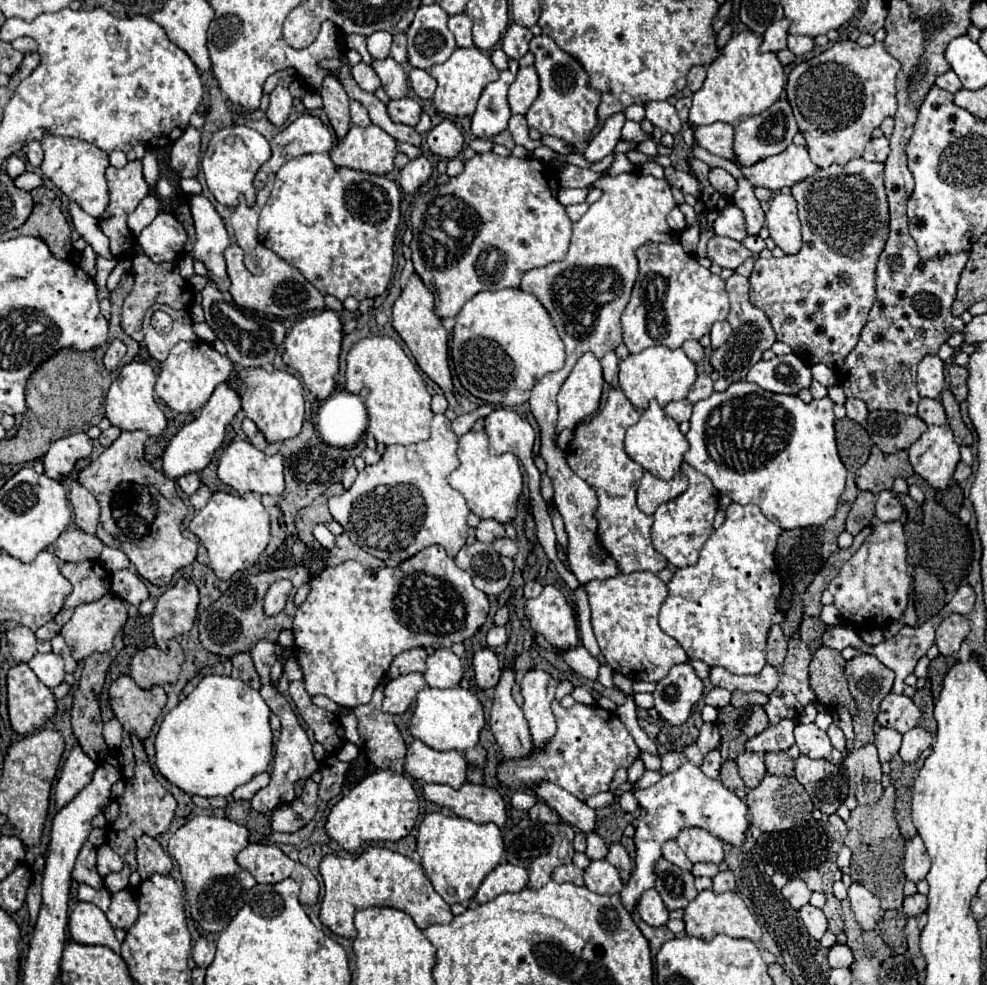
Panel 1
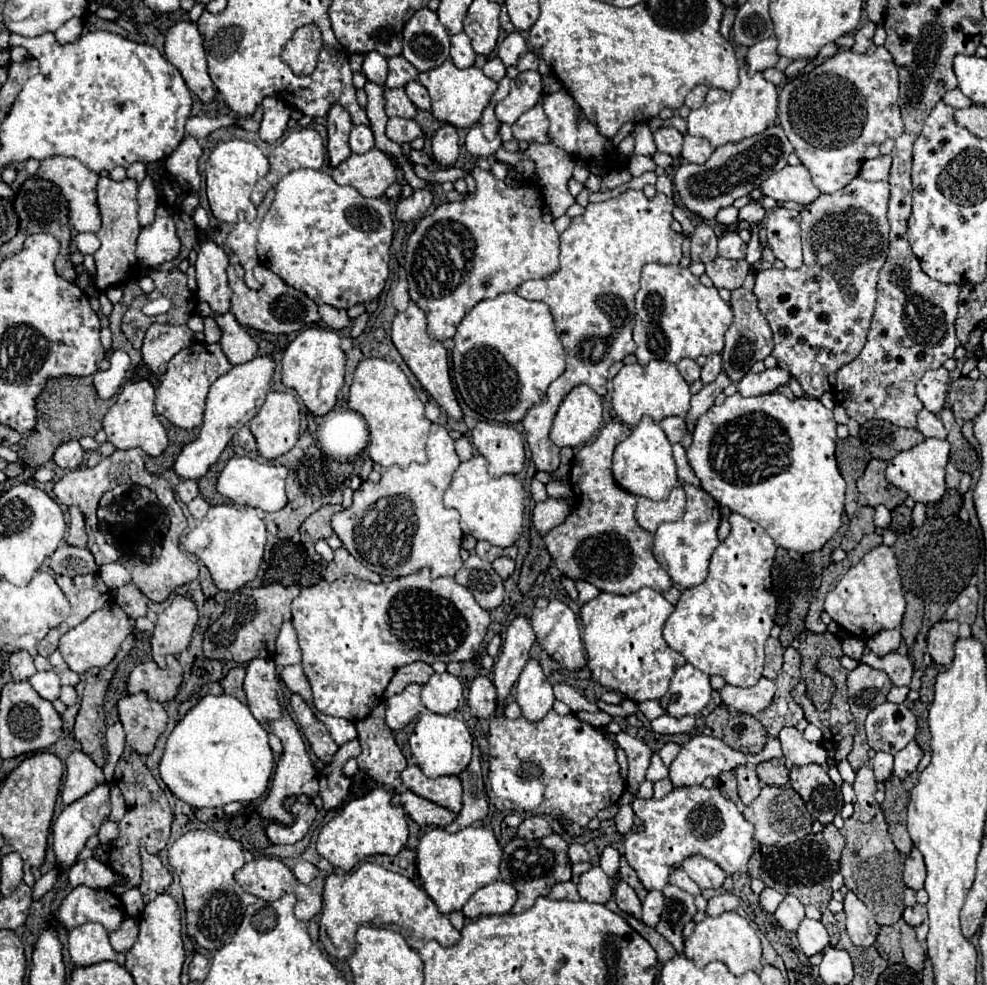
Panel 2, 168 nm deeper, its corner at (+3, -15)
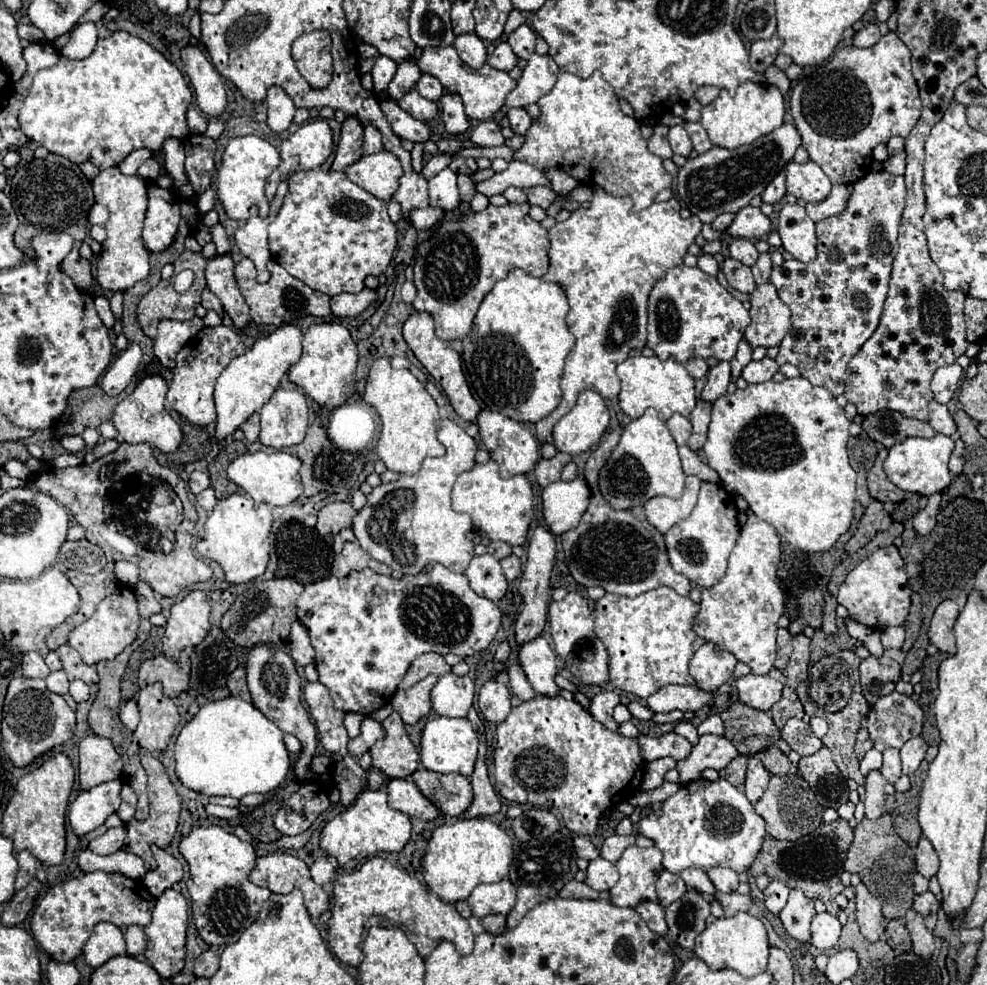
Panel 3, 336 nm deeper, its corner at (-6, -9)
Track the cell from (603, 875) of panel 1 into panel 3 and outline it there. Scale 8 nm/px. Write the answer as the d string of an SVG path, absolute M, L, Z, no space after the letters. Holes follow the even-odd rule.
M605 858L591 860L585 874L587 874L587 876L585 876L585 882L587 882L593 890L597 890L597 892L603 892L603 890L613 888L615 882L619 880L619 872L617 872L615 864L607 862Z

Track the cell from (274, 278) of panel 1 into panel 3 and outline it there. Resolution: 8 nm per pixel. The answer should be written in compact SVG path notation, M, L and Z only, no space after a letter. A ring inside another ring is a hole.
M243 258L237 266L235 266L235 278L237 284L251 308L251 320L255 324L273 324L273 326L281 326L285 322L303 318L303 316L329 316L331 308L329 308L329 296L309 288L307 284L303 284L301 280L297 280L295 276L291 276L283 266L275 264L273 266L273 274L271 280L267 284L259 284L255 280L255 264L249 258Z

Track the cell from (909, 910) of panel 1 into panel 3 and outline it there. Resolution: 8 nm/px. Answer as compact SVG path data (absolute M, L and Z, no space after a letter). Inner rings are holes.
M925 892L925 894L915 896L913 908L915 908L919 914L927 916L927 914L931 914L931 912L937 912L937 910L939 910L939 900L937 900L931 892Z

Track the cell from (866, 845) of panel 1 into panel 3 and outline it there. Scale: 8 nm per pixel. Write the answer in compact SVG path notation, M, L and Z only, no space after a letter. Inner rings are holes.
M889 814L877 818L877 820L867 820L863 818L861 824L855 826L855 840L847 852L847 860L843 866L847 872L855 872L861 876L861 882L867 886L867 890L879 898L883 906L883 916L887 920L893 918L905 918L905 912L913 904L913 876L915 876L915 860L913 860L913 850L909 844L905 844L895 828L893 820Z

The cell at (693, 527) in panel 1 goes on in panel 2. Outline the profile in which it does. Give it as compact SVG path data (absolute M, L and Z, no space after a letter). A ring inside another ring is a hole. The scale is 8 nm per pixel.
M684 484L682 488L686 492L686 512L680 520L664 522L658 526L654 534L652 552L656 562L670 574L674 584L680 584L682 588L690 588L700 584L706 578L710 556L720 544L716 536L716 528L720 524L720 506L700 486Z

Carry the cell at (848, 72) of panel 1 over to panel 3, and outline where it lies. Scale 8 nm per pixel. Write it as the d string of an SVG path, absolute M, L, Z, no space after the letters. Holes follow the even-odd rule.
M889 32L881 36L881 40L871 48L847 46L837 50L827 64L815 68L807 78L795 84L791 92L791 114L801 134L801 146L807 150L809 158L823 168L823 172L831 178L831 182L833 184L857 182L863 176L855 176L855 166L859 166L863 174L871 172L873 148L877 144L887 142L891 136L905 138L919 120L921 98L917 82L911 74L909 48L895 32Z

